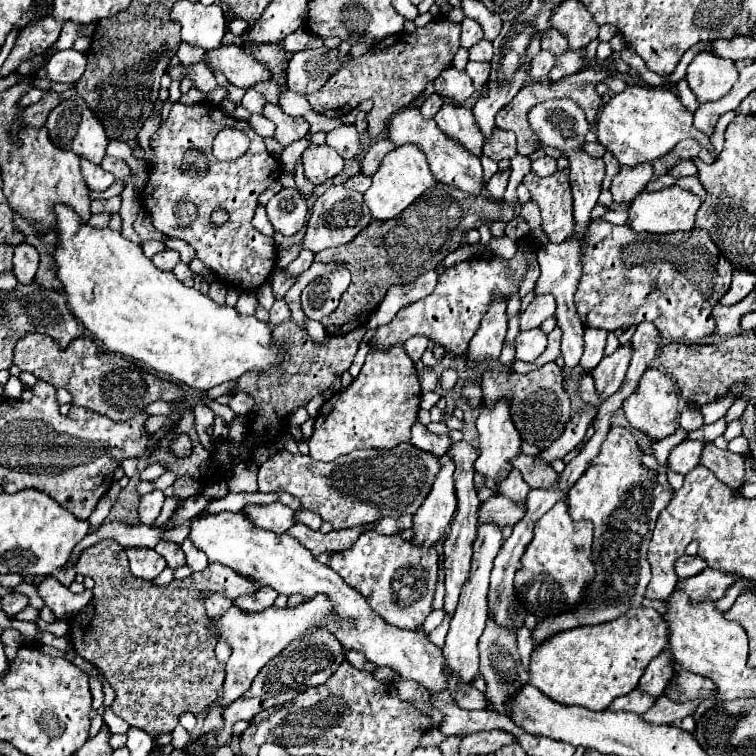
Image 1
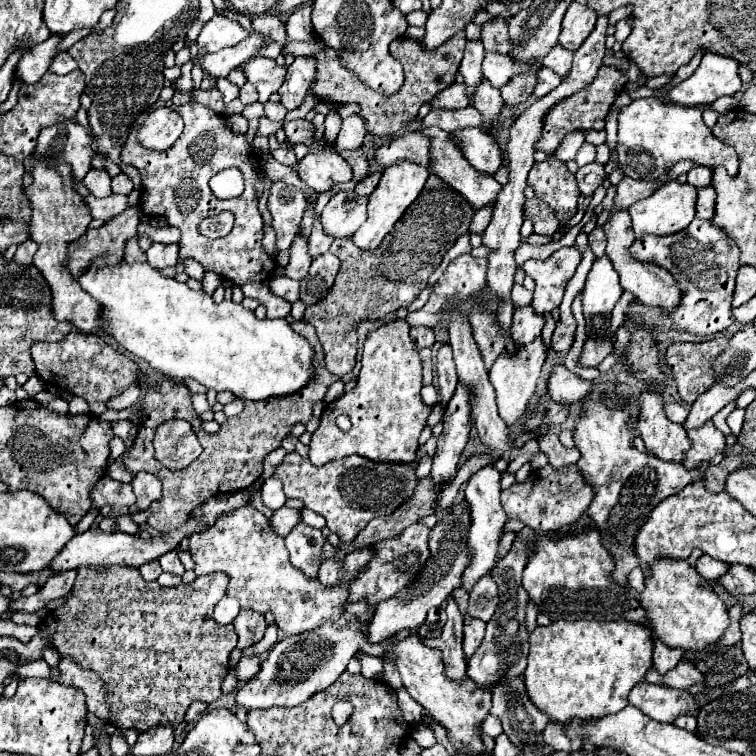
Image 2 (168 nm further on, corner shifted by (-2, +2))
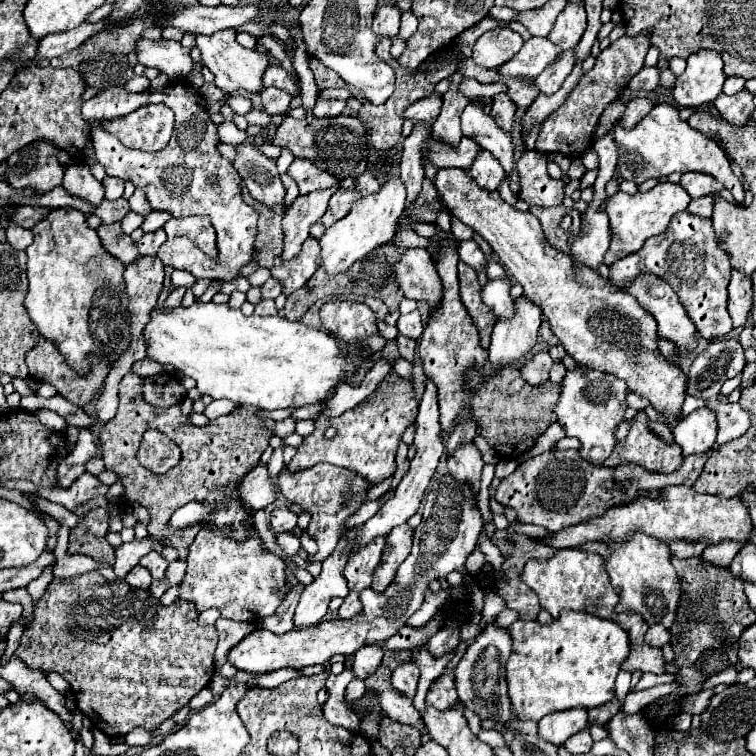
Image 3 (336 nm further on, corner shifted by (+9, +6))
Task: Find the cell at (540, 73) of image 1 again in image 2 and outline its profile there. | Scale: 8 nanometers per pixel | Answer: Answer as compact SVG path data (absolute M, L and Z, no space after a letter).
M538 70L524 72L524 74L520 74L520 76L514 76L508 84L504 84L504 88L500 88L504 102L510 104L510 106L520 104L520 102L526 102L528 96L532 94L536 82L538 82L536 74L538 74Z

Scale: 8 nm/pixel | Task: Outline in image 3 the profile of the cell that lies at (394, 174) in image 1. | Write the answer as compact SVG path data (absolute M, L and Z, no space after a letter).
M389 178L387 184L381 186L381 190L373 196L365 196L353 204L349 214L341 220L337 220L333 226L325 230L325 234L319 238L319 266L327 274L341 274L347 272L359 258L367 256L371 250L387 244L395 232L397 232L397 220L405 210L405 188L399 182L399 178Z

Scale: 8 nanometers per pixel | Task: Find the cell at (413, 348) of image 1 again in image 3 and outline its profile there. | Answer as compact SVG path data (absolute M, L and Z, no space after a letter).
M413 310L409 314L403 314L397 320L395 326L397 326L399 334L405 334L405 336L409 336L413 340L417 340L421 336L421 332L423 332L423 320L421 320L421 314L417 310Z

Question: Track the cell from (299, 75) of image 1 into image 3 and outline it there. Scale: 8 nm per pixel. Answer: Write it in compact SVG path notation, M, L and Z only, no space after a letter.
M265 88L265 92L261 92L261 100L263 100L263 108L267 114L287 114L291 108L291 98L279 90L279 88Z

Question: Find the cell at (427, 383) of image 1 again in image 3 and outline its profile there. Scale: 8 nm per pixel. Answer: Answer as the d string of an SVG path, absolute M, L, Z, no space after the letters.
M401 334L395 338L395 342L397 342L397 348L399 348L399 354L401 354L405 360L413 362L413 354L415 354L417 342L411 340L411 338L407 338L407 336L401 336Z

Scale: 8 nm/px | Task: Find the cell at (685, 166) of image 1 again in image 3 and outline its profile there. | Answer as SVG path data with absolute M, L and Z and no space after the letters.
M687 172L687 174L683 174L679 184L687 190L687 194L691 198L707 196L707 194L713 194L713 192L723 188L721 184L717 184L717 180L713 180L713 176L705 176L701 172Z

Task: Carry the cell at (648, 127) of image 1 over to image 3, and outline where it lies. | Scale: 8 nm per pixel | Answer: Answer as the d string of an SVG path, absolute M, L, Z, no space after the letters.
M657 104L633 130L625 130L621 126L613 128L615 140L619 142L621 156L617 164L617 174L625 180L633 180L635 184L643 184L649 178L665 178L673 172L703 172L721 182L735 198L739 206L743 206L743 186L739 178L731 172L729 160L717 142L709 140L705 134L693 130L687 122L679 120L679 110L671 104Z

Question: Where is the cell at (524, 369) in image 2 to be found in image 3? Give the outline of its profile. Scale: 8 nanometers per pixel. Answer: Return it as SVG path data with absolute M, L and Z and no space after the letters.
M521 296L515 300L515 314L511 318L499 318L491 336L491 346L489 346L489 360L495 364L495 368L503 366L521 366L521 360L531 352L537 340L537 330L541 326L541 310L537 304L533 304L529 298Z

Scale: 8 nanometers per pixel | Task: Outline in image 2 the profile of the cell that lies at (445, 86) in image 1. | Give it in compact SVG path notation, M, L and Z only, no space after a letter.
M452 84L448 88L444 88L442 92L438 92L432 100L434 108L448 108L448 110L458 110L458 108L466 108L468 106L468 94L464 84Z

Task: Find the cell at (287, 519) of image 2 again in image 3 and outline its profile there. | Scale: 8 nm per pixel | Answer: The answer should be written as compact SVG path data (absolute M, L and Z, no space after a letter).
M287 506L283 508L275 508L271 512L271 528L275 532L289 532L297 526L297 514L291 512Z

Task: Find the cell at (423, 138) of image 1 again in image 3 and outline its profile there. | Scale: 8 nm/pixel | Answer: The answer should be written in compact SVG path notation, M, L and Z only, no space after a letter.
M441 168L437 172L435 188L437 188L441 200L445 202L445 206L453 212L453 216L459 218L463 224L467 224L469 228L473 228L475 232L479 232L491 244L499 262L523 286L525 296L529 300L533 300L543 310L543 314L547 316L547 320L551 324L553 334L563 344L565 352L571 358L575 358L575 362L589 366L589 368L595 368L595 370L601 370L601 372L607 372L607 374L613 374L617 378L623 378L627 382L629 390L633 390L635 394L639 394L651 402L651 406L665 420L665 424L675 424L681 418L681 406L683 406L683 400L687 396L685 394L687 376L679 364L669 362L659 352L659 348L657 348L657 340L659 340L657 322L637 302L635 296L631 296L629 292L623 292L623 290L615 290L595 270L591 270L589 266L575 262L571 256L555 250L547 242L539 220L531 212L519 212L513 206L505 204L501 200L499 192L481 192L481 188L477 188L477 184L473 184L473 178L465 170Z

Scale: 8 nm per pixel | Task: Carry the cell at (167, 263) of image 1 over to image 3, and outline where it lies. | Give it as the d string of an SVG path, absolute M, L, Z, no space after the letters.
M159 228L159 230L155 230L155 232L143 234L143 238L137 242L141 256L153 256L153 254L157 254L159 246L161 246L165 240L167 240L167 236L165 236L165 230L163 230L163 228Z

